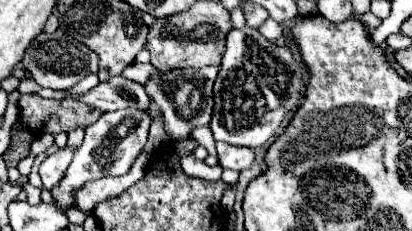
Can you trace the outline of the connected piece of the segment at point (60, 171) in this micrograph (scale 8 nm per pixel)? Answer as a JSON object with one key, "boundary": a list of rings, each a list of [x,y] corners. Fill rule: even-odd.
{"boundary":[[[58,149],[58,151],[54,151],[52,155],[48,155],[40,163],[38,173],[40,173],[42,183],[44,183],[46,189],[52,189],[54,185],[60,183],[60,179],[64,177],[64,173],[66,173],[72,157],[74,157],[74,151],[70,151],[70,149]]]}

